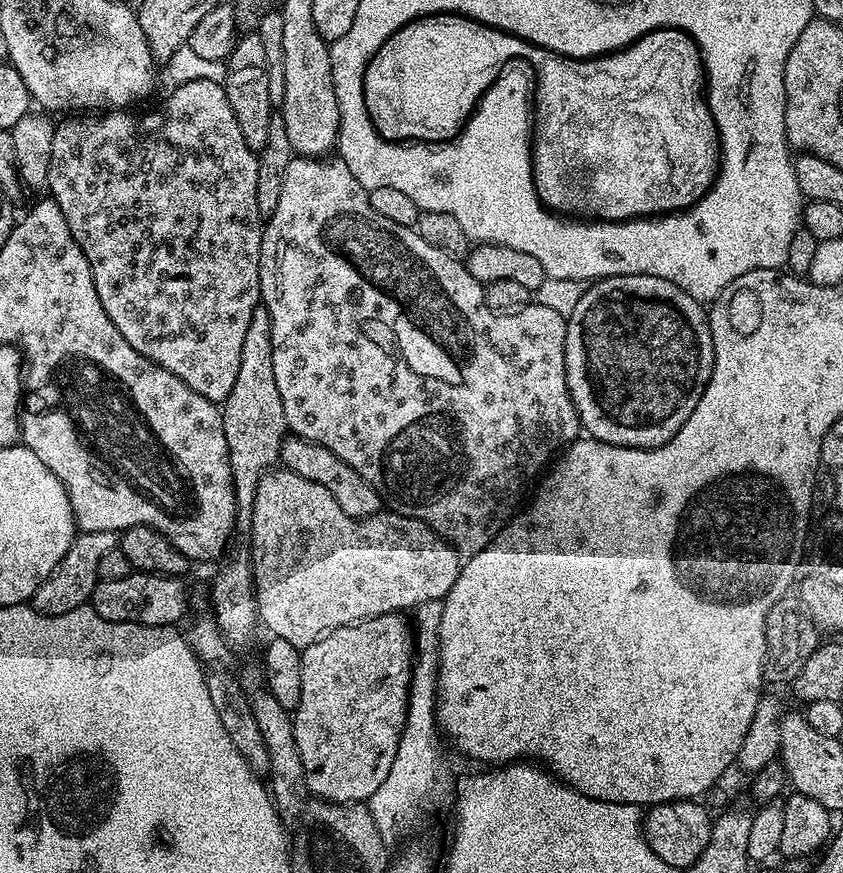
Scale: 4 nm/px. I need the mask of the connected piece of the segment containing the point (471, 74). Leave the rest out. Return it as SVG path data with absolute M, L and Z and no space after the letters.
M438 12L435 16L420 16L417 20L412 20L406 26L402 26L394 34L390 34L390 38L386 38L386 42L382 42L382 46L374 54L374 58L366 66L366 74L364 75L364 97L366 98L366 110L368 117L372 120L372 125L376 127L376 133L380 135L383 140L391 140L393 142L447 142L453 140L455 136L460 135L462 127L467 123L475 111L480 99L483 98L484 92L488 87L499 77L501 71L509 65L515 65L519 62L521 65L527 66L530 69L531 75L534 77L534 127L531 129L531 155L532 174L534 182L534 190L536 197L540 199L540 203L545 208L551 210L556 214L563 214L568 218L587 218L592 222L619 222L621 220L634 220L637 218L655 218L661 214L675 214L683 212L696 204L703 196L706 195L716 183L722 153L720 150L720 133L716 130L716 123L712 117L712 111L708 108L708 101L706 99L706 73L704 71L704 57L700 54L700 46L692 39L688 33L683 32L680 28L656 28L653 32L647 32L641 36L639 40L635 40L628 47L620 49L618 52L605 54L603 56L590 56L587 58L577 58L575 56L561 56L558 52L551 52L548 48L539 48L537 44L529 44L528 41L523 40L520 36L513 36L510 32L504 32L501 28L492 28L488 24L482 24L478 20L472 20L469 16L461 16L451 12Z

